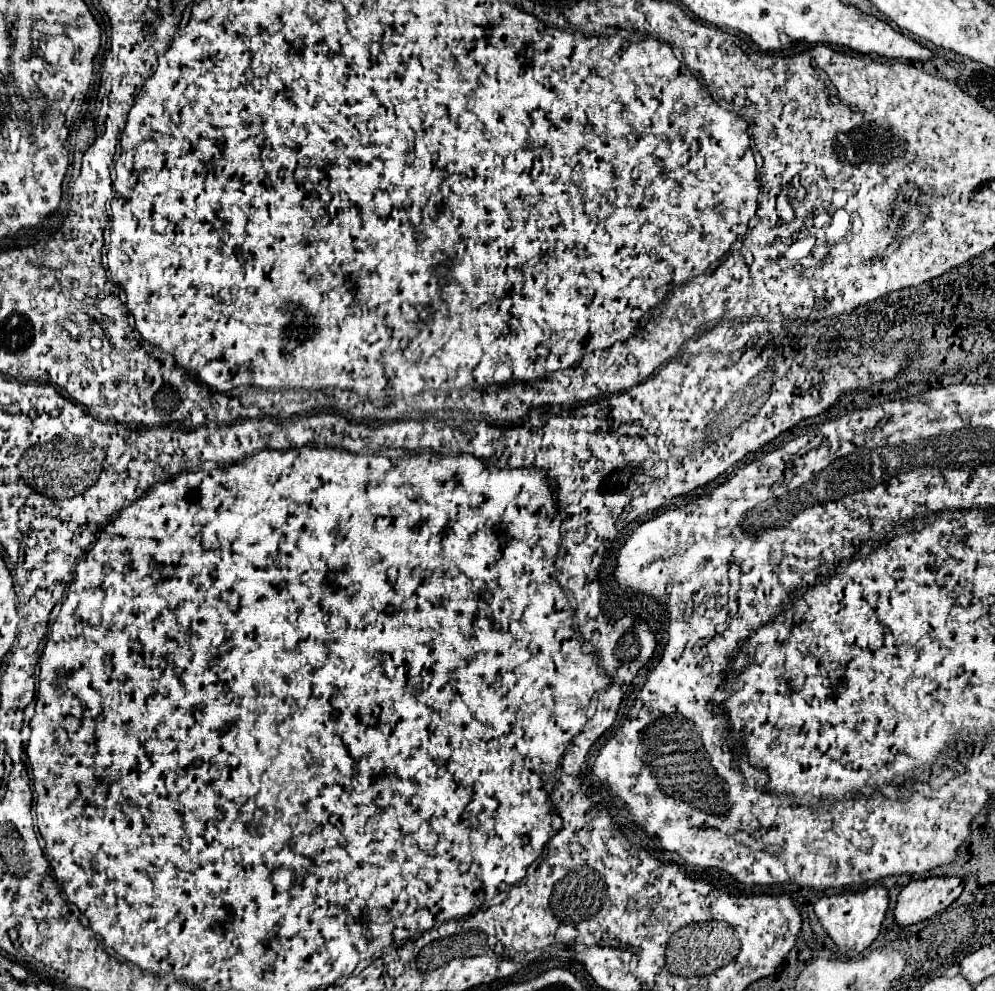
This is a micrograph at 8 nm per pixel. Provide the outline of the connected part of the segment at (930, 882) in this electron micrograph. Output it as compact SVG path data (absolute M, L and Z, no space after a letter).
M931 876L909 882L895 906L895 922L899 926L927 920L939 910L945 910L963 892L963 880L957 876Z

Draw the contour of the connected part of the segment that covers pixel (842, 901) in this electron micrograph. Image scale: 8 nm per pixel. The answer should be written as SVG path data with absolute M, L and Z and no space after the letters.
M875 884L875 886L869 886L865 890L857 890L857 892L823 896L815 904L815 914L821 920L827 934L831 936L831 940L835 942L835 946L839 948L839 952L847 958L855 958L863 950L867 950L871 946L871 942L877 938L887 908L889 908L887 888L881 884Z

